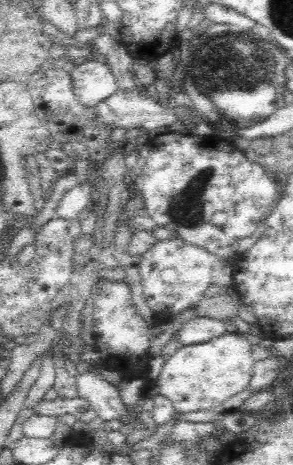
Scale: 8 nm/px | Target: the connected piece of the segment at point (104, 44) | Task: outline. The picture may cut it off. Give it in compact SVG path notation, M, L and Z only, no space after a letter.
M99 25L99 27L102 32L91 44L92 49L107 59L105 65L109 67L111 73L116 77L118 87L133 90L135 88L135 83L133 82L135 77L134 59L126 49L121 48L117 41L112 40L111 37L103 31L101 25Z

